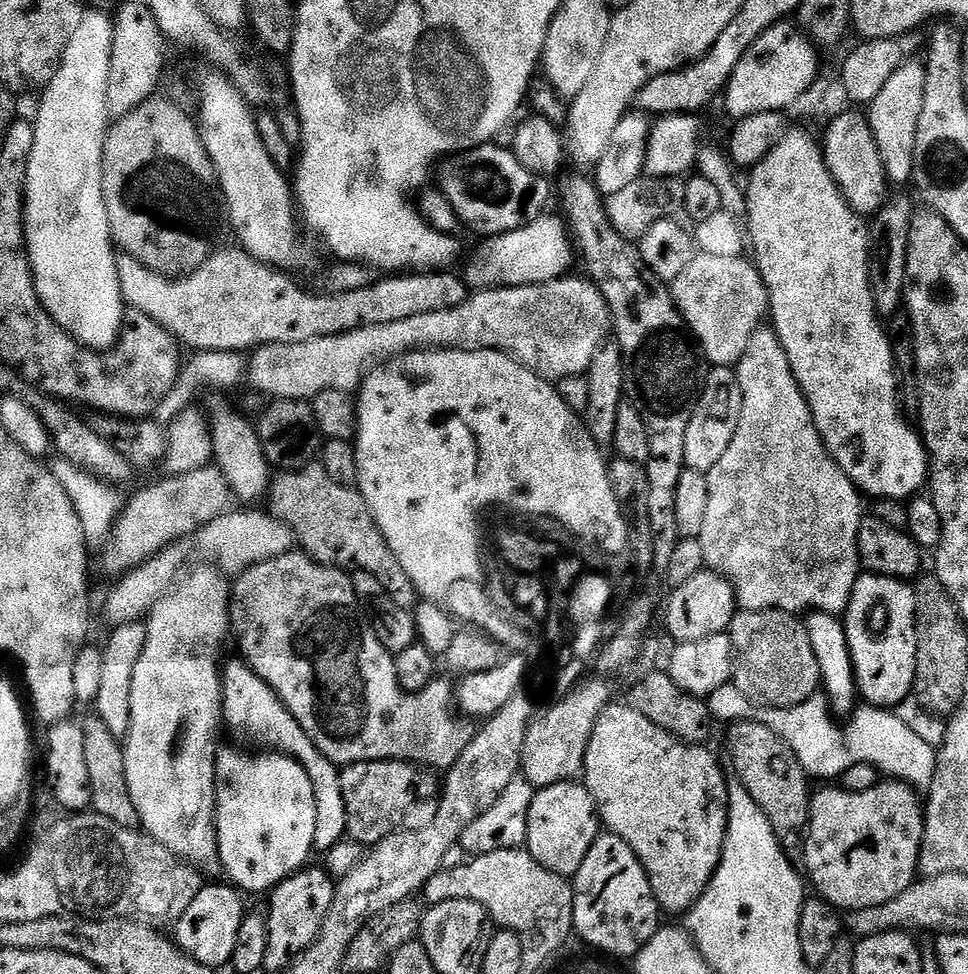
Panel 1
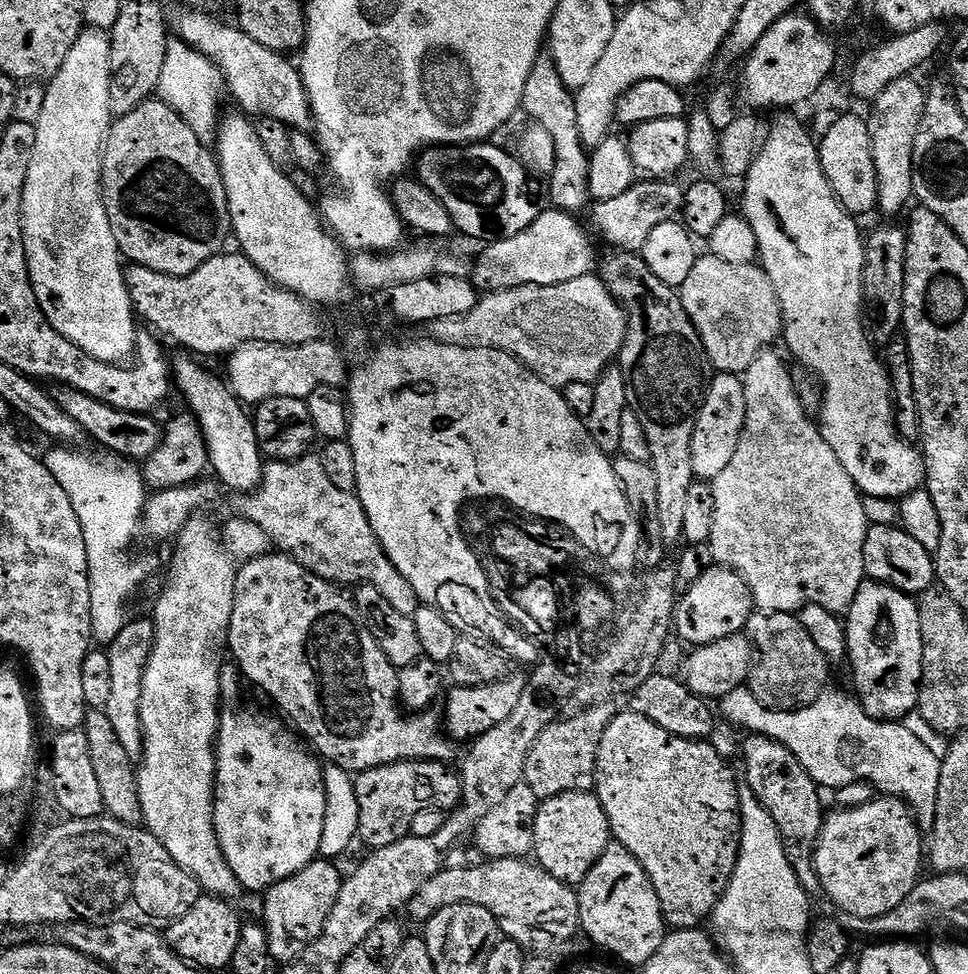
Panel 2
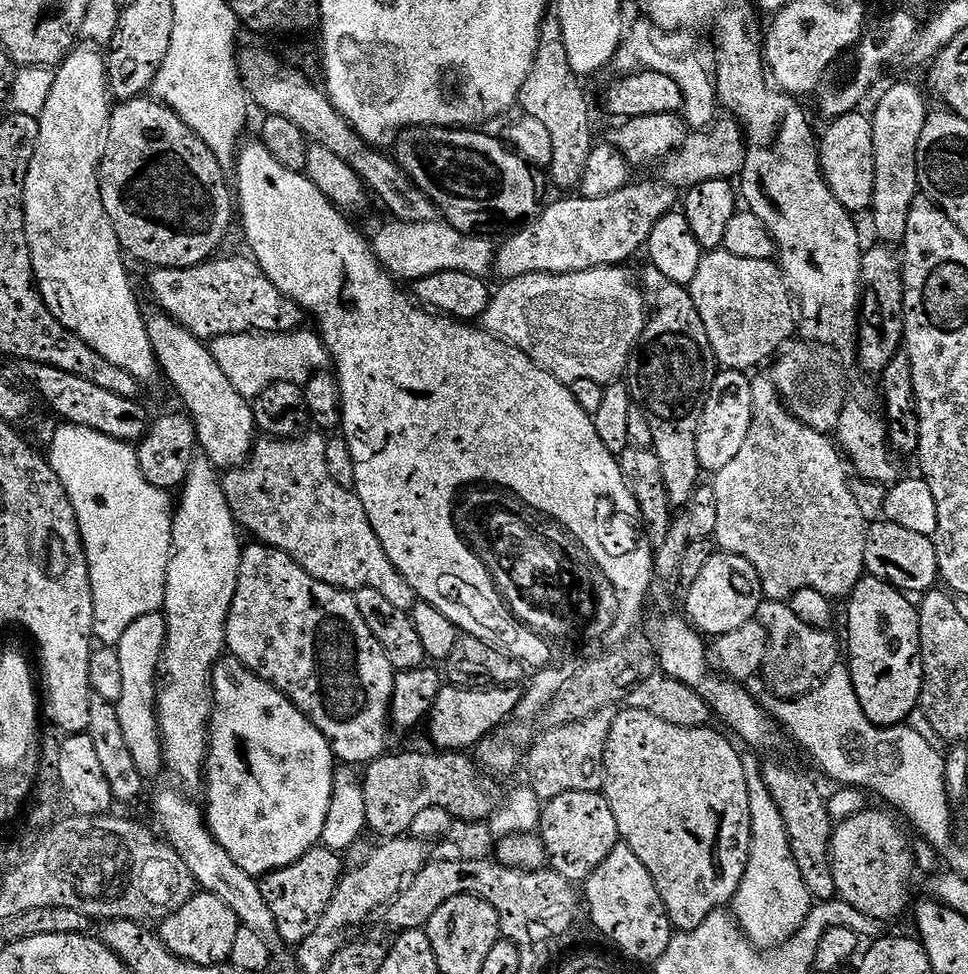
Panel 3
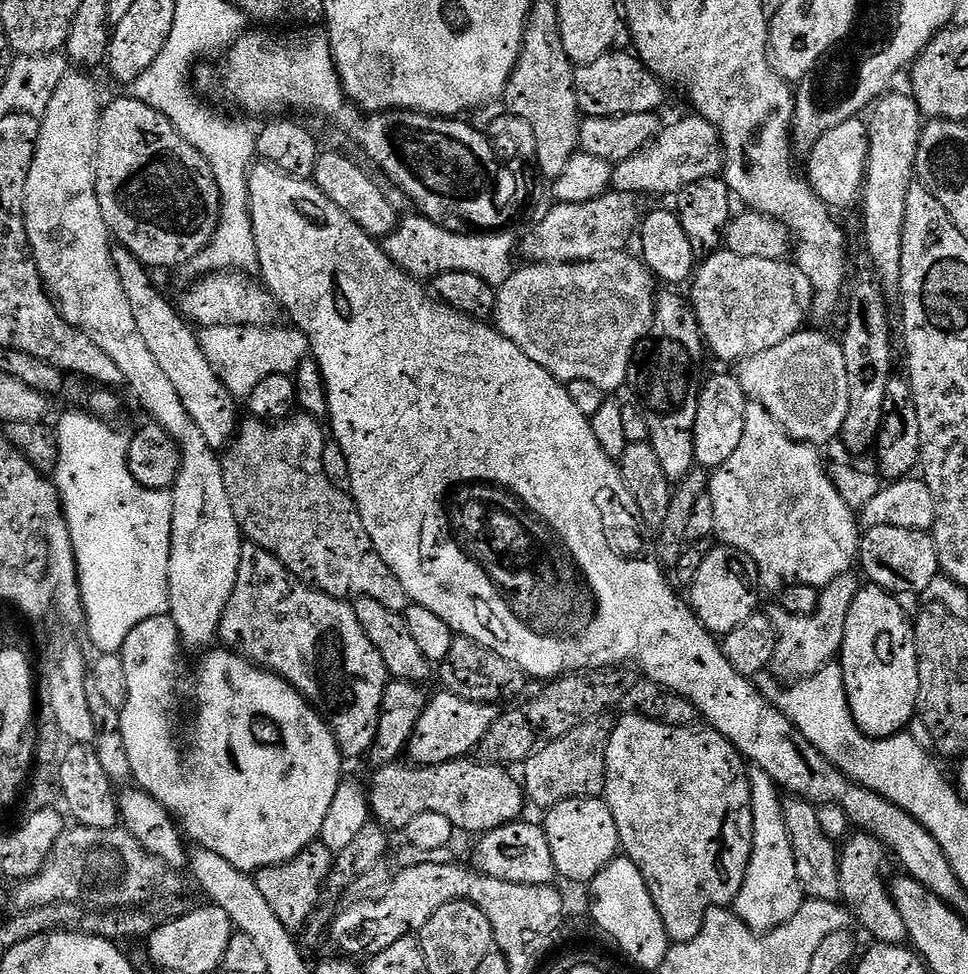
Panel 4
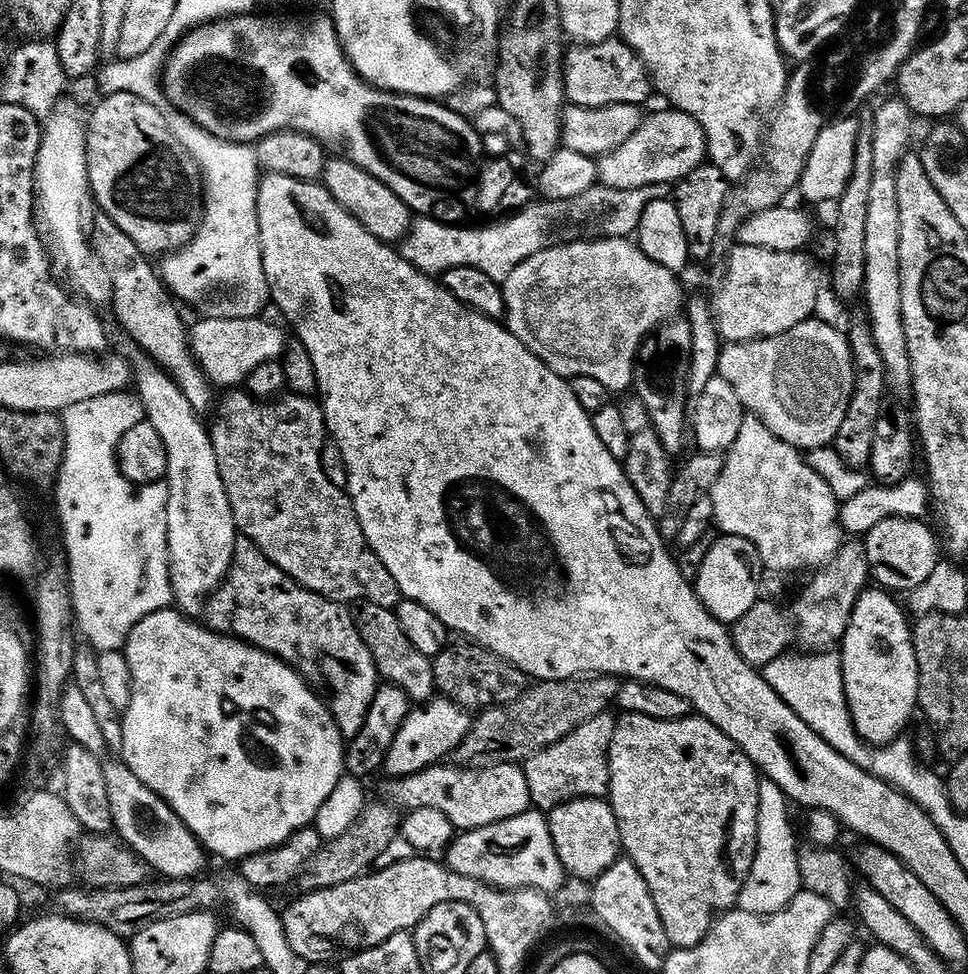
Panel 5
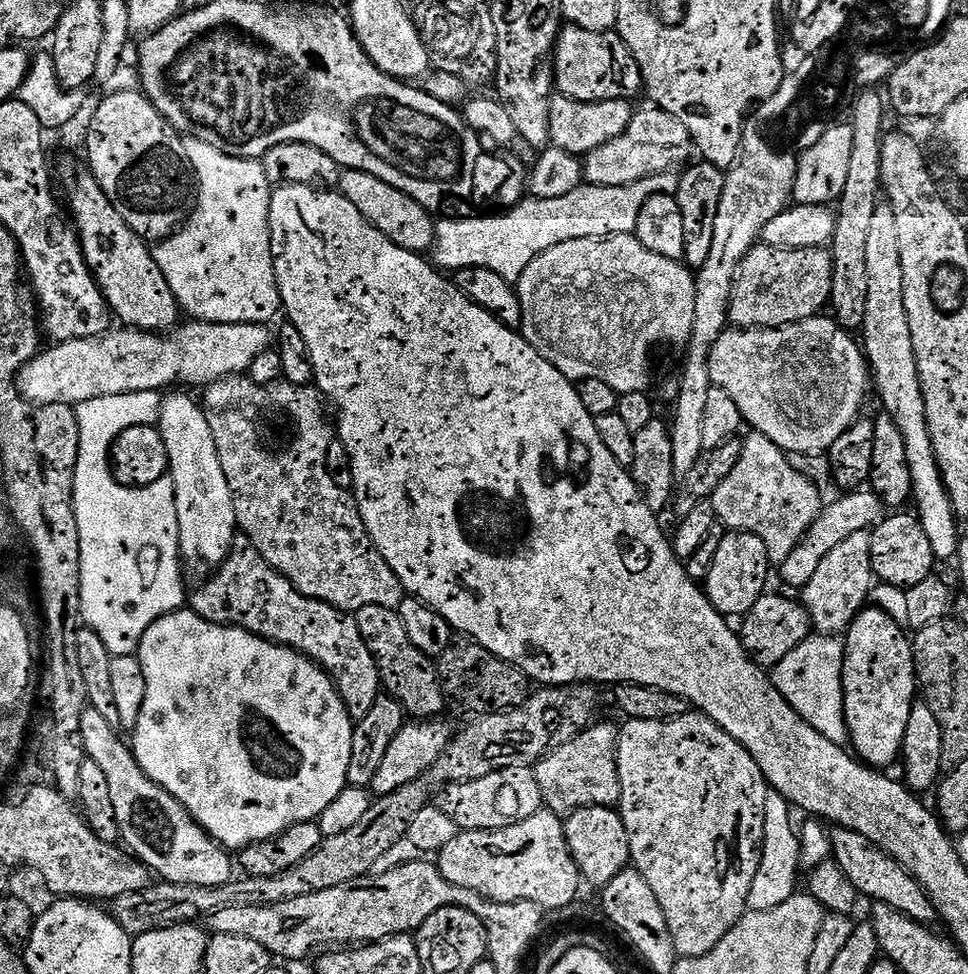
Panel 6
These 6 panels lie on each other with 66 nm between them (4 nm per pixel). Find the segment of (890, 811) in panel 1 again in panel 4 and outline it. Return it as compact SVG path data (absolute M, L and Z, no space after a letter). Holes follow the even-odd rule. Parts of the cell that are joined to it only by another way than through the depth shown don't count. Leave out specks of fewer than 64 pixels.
M867 834L849 835L843 841L839 849L840 858L840 878L838 881L838 892L841 892L843 903L846 905L849 913L869 932L873 941L881 944L903 945L908 940L908 931L906 925L902 922L902 914L892 901L892 894L889 885L884 884L880 876L876 876L876 848L878 841L873 836Z

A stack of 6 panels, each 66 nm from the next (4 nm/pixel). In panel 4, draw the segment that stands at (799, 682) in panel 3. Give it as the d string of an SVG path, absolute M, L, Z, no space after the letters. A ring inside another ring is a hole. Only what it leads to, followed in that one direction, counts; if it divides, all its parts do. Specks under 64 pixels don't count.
M852 574L839 576L825 588L819 589L818 606L808 616L791 616L779 606L767 609L766 615L777 630L774 658L770 665L771 675L775 679L781 682L809 680L818 674L818 670L839 657L846 634L846 614L850 614L850 606L862 587L861 581L856 581L854 577Z

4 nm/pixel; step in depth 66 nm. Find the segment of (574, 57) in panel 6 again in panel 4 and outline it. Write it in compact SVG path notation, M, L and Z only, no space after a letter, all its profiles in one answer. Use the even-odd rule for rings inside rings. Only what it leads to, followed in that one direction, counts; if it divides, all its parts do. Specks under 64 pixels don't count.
M613 50L589 64L575 69L576 97L581 113L590 116L625 116L626 114L659 113L664 104L665 81L653 74L631 51Z

